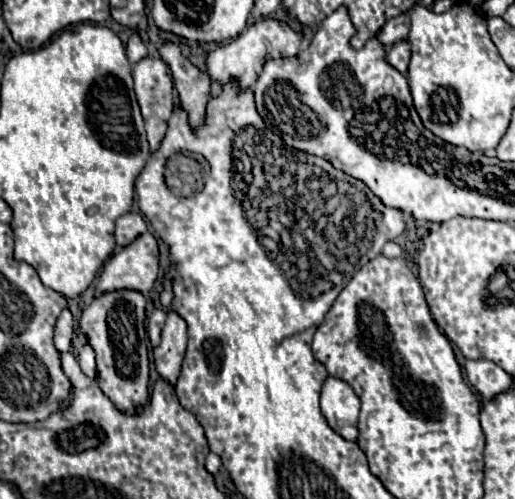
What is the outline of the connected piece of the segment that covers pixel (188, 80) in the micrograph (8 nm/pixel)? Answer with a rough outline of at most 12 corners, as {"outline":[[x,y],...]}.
{"outline":[[162,43],[178,97],[192,125],[204,121],[210,77],[182,55]]}

